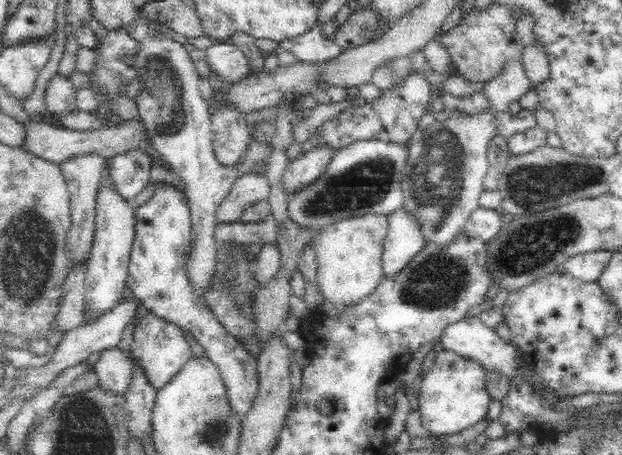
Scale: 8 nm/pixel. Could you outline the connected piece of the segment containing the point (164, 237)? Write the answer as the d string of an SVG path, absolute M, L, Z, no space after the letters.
M156 182L151 198L143 206L137 207L136 215L136 236L132 244L126 286L133 296L141 299L141 304L149 312L196 338L205 354L217 366L226 388L229 410L242 418L251 408L257 392L257 358L249 356L242 349L240 339L225 330L225 325L217 319L211 308L191 292L185 274L192 234L188 198L175 184Z

